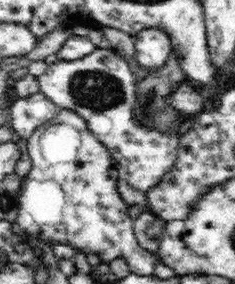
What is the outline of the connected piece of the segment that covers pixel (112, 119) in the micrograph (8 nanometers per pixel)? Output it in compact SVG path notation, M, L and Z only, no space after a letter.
M96 48L79 60L57 59L37 77L38 93L61 110L70 109L86 120L90 131L113 155L118 178L137 190L146 192L155 187L174 165L181 131L161 131L143 126L135 120L138 82L129 69L127 59L111 48Z

